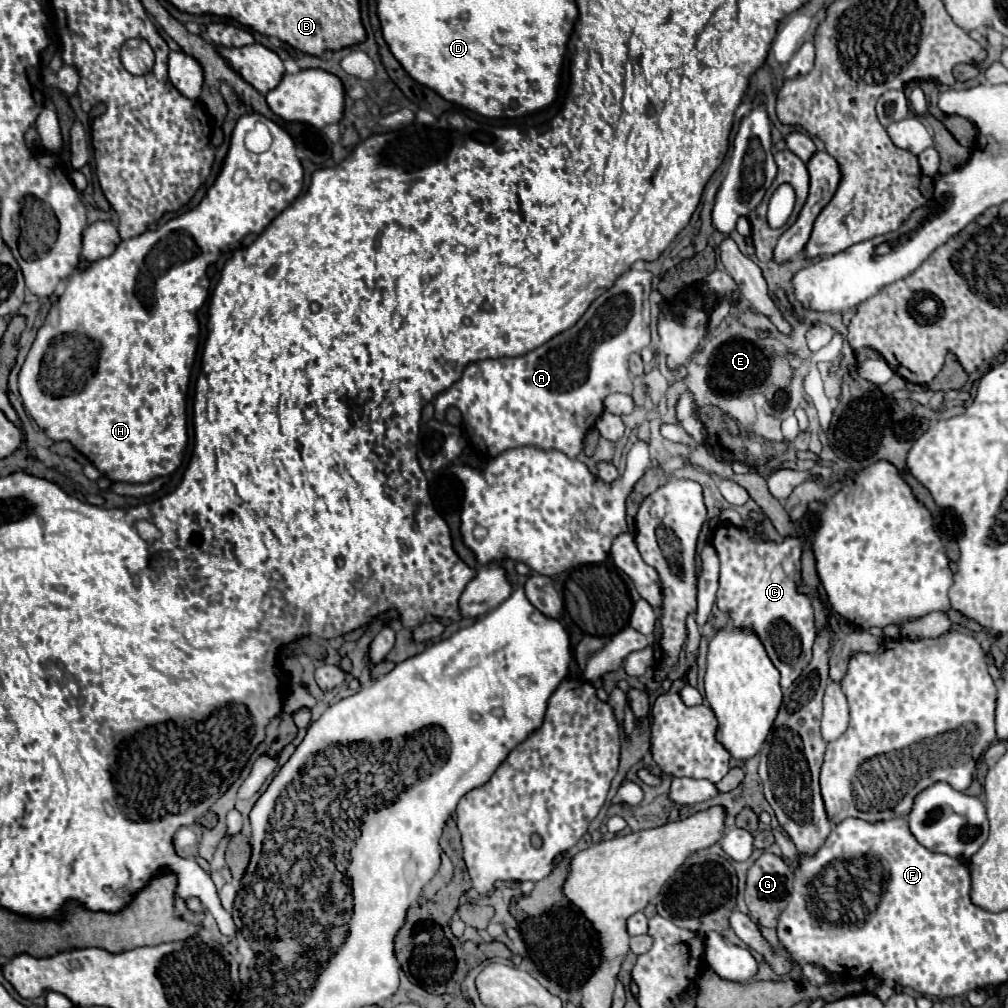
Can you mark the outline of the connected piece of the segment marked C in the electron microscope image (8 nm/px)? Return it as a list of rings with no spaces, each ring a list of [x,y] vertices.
[[[721,521],[721,523],[717,525],[715,533],[713,533],[713,547],[715,547],[717,555],[719,555],[719,591],[717,591],[717,607],[719,607],[721,611],[727,611],[727,613],[729,613],[733,627],[737,627],[737,629],[749,629],[749,631],[753,631],[753,633],[761,639],[761,643],[763,643],[763,647],[765,647],[765,651],[767,651],[771,663],[773,663],[773,665],[779,669],[779,673],[781,673],[781,687],[783,687],[783,689],[787,689],[787,687],[801,675],[801,671],[809,665],[809,661],[811,661],[811,647],[813,647],[815,631],[817,631],[817,629],[815,629],[815,623],[813,623],[813,605],[811,605],[811,599],[809,599],[809,595],[799,593],[799,585],[801,585],[801,547],[803,547],[803,541],[805,541],[805,537],[801,535],[801,537],[787,537],[783,543],[775,543],[775,541],[771,541],[771,539],[753,537],[753,535],[749,535],[745,529],[735,527],[735,525],[727,523],[727,521]]]

